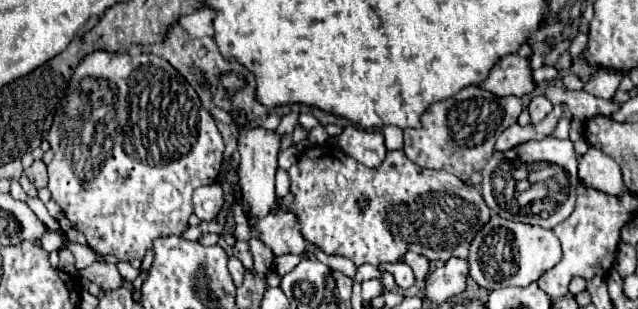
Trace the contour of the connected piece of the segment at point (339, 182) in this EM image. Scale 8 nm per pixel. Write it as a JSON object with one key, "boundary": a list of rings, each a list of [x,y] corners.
{"boundary":[[[326,143],[306,149],[298,163],[288,169],[288,175],[292,183],[290,193],[294,195],[290,211],[300,235],[318,245],[326,255],[342,255],[352,259],[356,265],[396,263],[406,251],[414,251],[428,261],[442,263],[452,257],[466,259],[472,235],[476,235],[476,231],[490,219],[490,211],[478,189],[460,181],[452,173],[418,167],[404,155],[404,151],[388,151],[380,167],[368,169],[362,163],[356,163],[350,155],[344,155],[336,143]]]}

